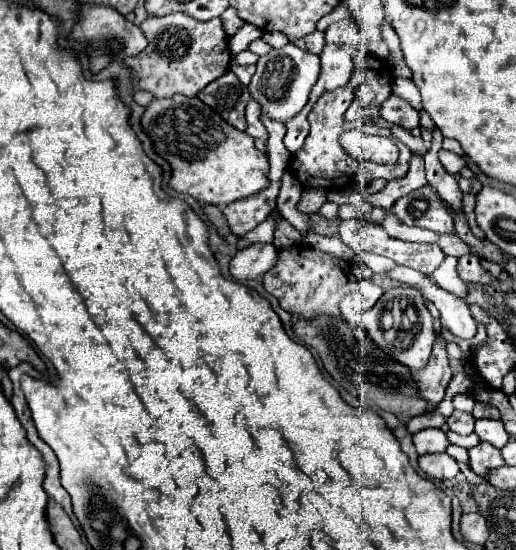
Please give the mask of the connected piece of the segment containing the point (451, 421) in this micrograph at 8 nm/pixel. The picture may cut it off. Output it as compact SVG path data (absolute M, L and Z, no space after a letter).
M453 411L447 419L447 427L451 431L457 431L459 435L473 433L473 415L463 415L461 411Z

